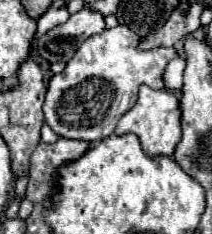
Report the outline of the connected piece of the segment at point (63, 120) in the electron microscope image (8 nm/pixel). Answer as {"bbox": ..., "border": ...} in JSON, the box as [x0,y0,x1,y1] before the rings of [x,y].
{"bbox":[45,26,177,142],"border":[[[117,26],[103,30],[87,38],[75,56],[67,62],[63,74],[51,78],[45,98],[45,122],[63,138],[101,142],[109,138],[123,114],[137,102],[137,90],[141,84],[151,88],[165,88],[161,74],[169,60],[177,56],[173,48],[157,48],[141,52],[137,50],[139,36],[127,28]]]}

